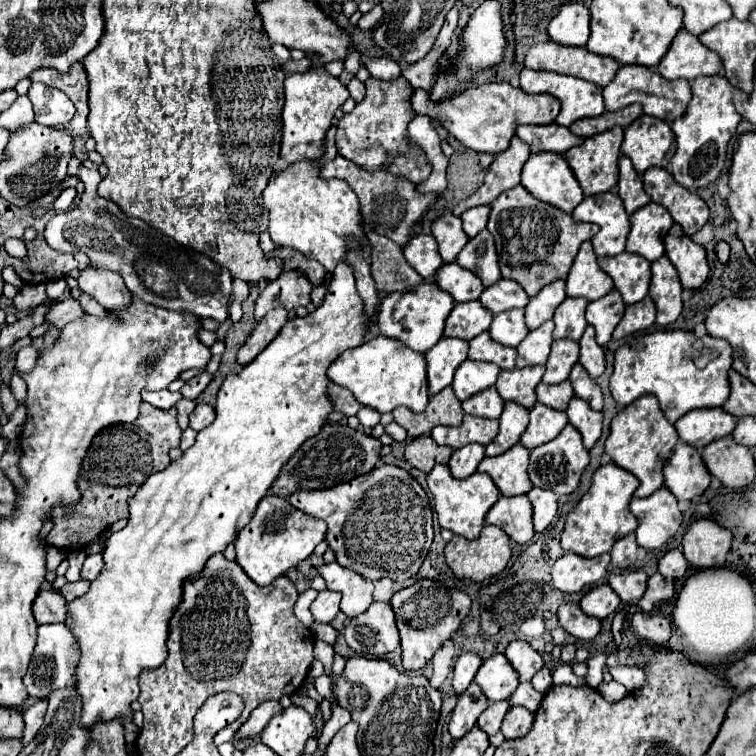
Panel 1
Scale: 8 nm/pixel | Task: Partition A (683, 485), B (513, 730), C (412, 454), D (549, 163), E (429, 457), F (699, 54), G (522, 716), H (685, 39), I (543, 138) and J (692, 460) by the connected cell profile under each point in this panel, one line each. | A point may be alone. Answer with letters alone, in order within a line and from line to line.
A J
B G
C E
D
F H
I

